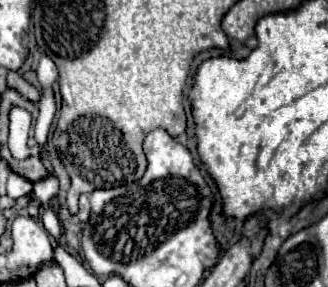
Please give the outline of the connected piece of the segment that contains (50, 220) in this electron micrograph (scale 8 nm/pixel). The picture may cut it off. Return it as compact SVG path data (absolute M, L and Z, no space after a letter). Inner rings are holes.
M46 210L46 212L42 214L42 224L44 224L44 228L46 228L54 238L60 238L60 236L62 236L62 228L60 228L60 222L58 222L56 212Z

